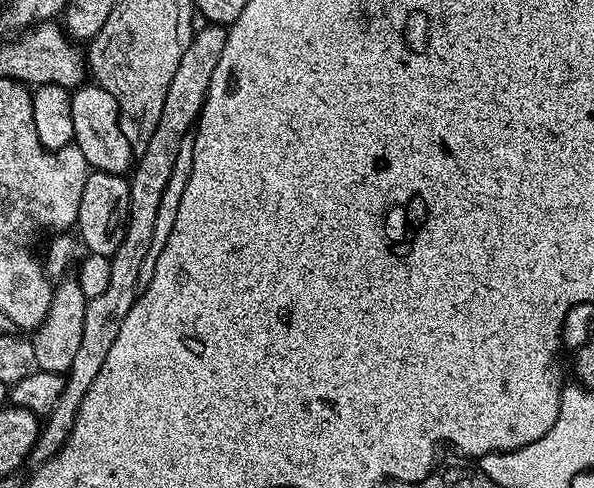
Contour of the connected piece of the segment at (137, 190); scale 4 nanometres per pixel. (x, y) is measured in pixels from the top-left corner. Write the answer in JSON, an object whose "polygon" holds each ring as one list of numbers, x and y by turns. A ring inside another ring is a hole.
{"polygon":[[204,24,204,29,194,34,185,47,185,55,181,55,181,63,173,75,173,83,169,83,169,95,165,95,165,107,161,107,161,123,157,123,157,131,153,131,153,139,149,139,146,148,141,151,140,159,134,166,129,180,129,219,125,227,125,239,121,239,121,247,112,255,109,267,109,284,105,292,90,298,85,307,85,327,81,327,81,344,77,346,77,356,65,374,61,399,53,403,51,412,46,414,42,422,39,437,31,449,30,460,35,463,48,461,61,451,61,447,69,439,73,431,73,423,77,419,77,411,89,395,89,387,93,387,93,379,97,379,113,342,117,339,117,331,121,331,121,323,125,323,125,315,129,315,129,307,139,297,141,286,141,267,145,263,145,255,149,255,149,247,153,247,153,230,157,224,157,210,161,208,161,195,165,195,165,187,169,187,169,178,173,175,173,167,177,167,177,159,181,151,182,141,194,130,199,112,203,109,203,100,207,97,209,83,213,79,213,71,217,71,217,62,221,59,221,51,225,51,227,29,221,25]]}

